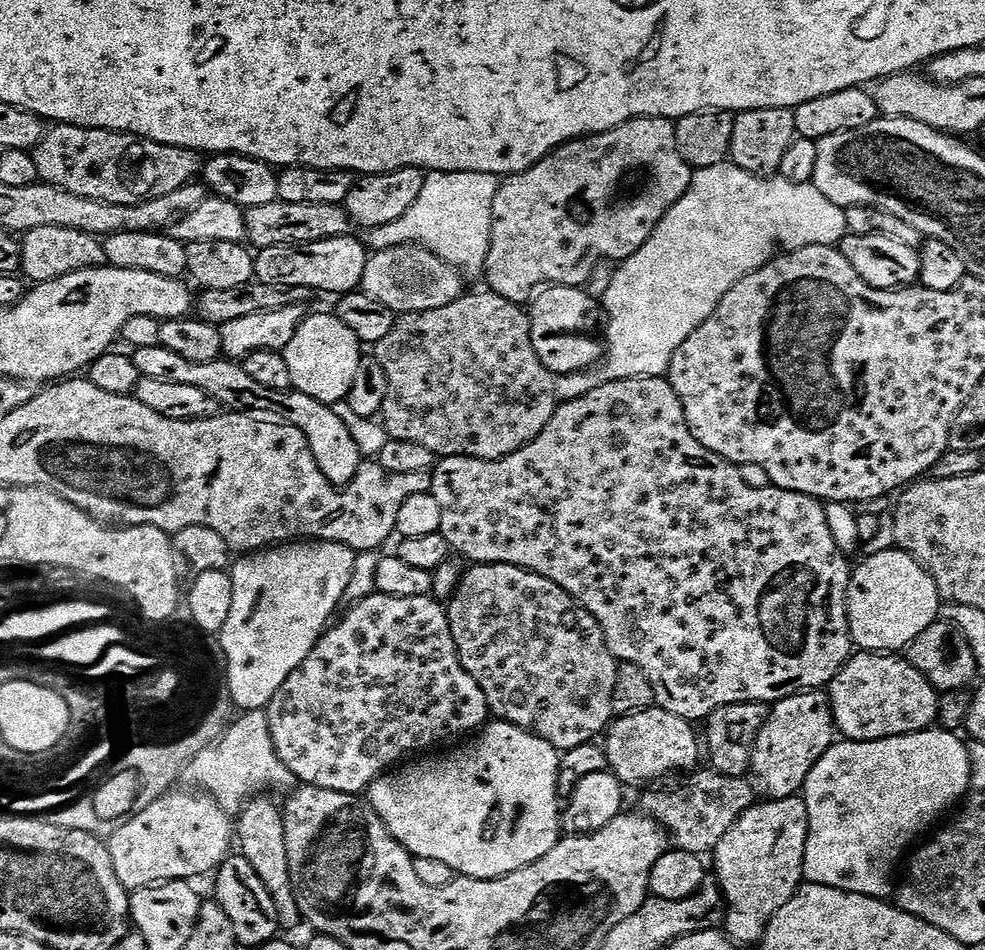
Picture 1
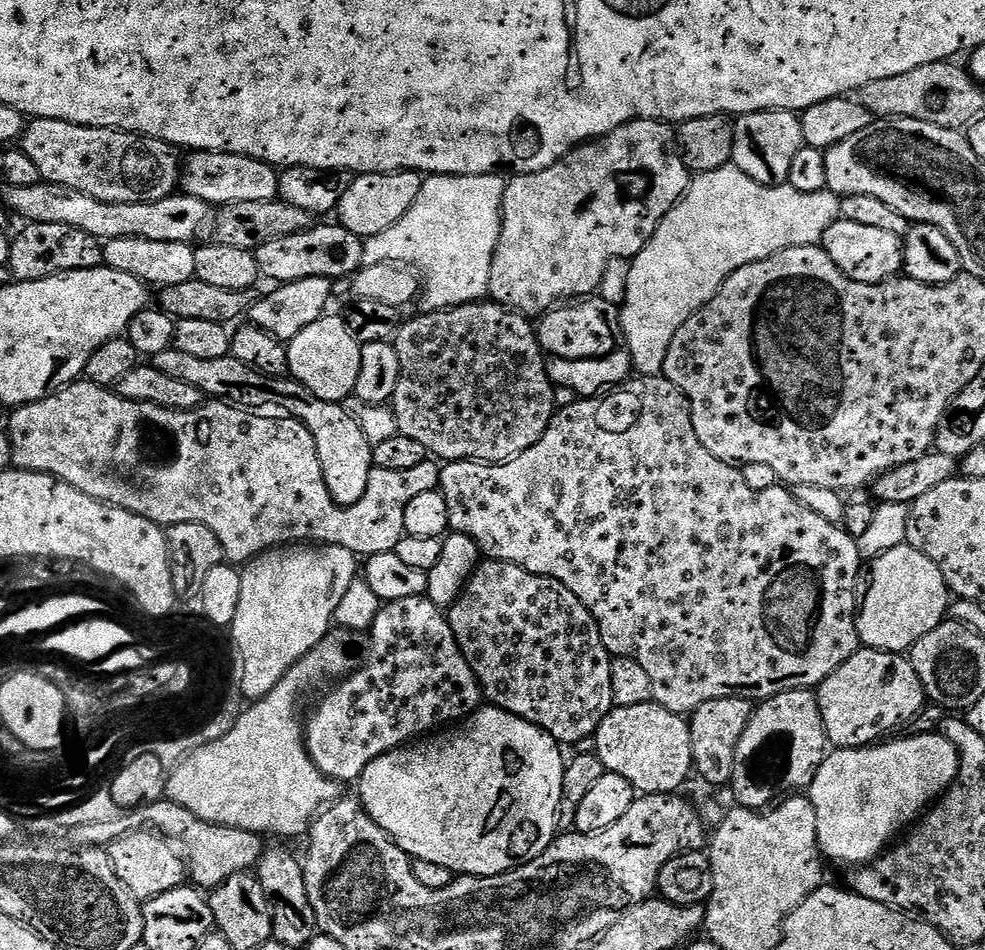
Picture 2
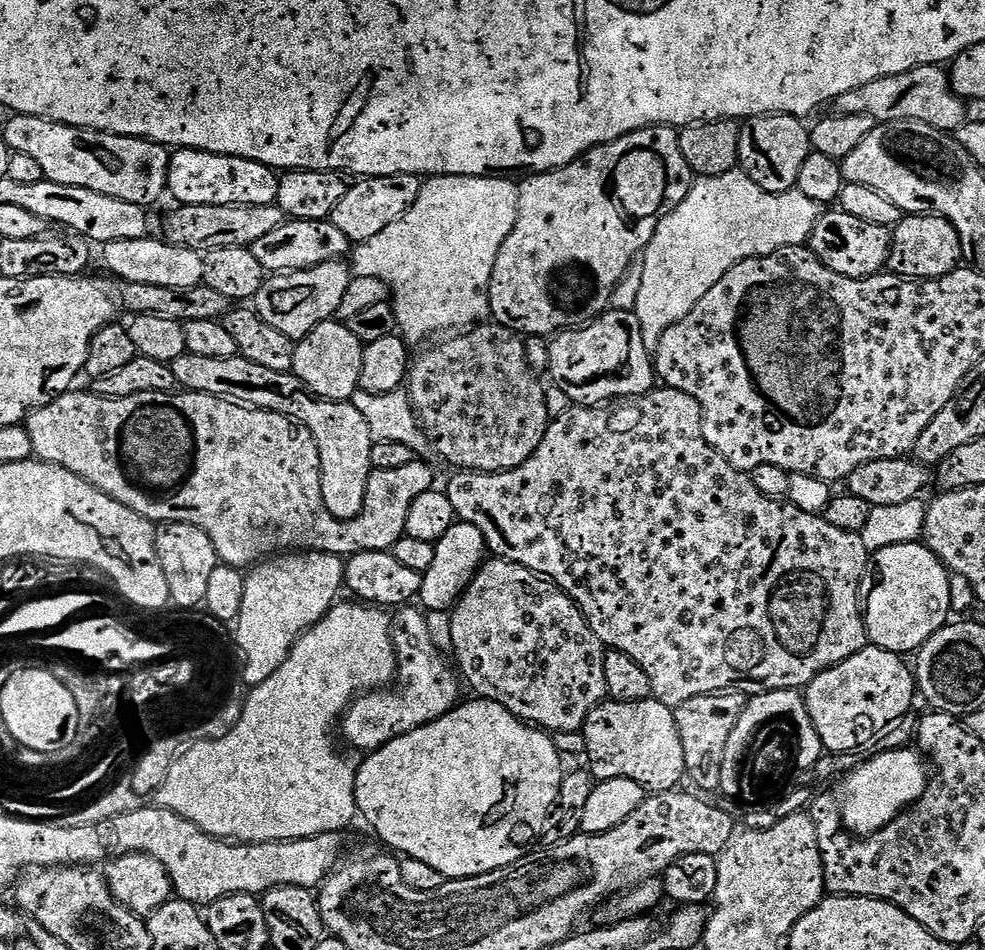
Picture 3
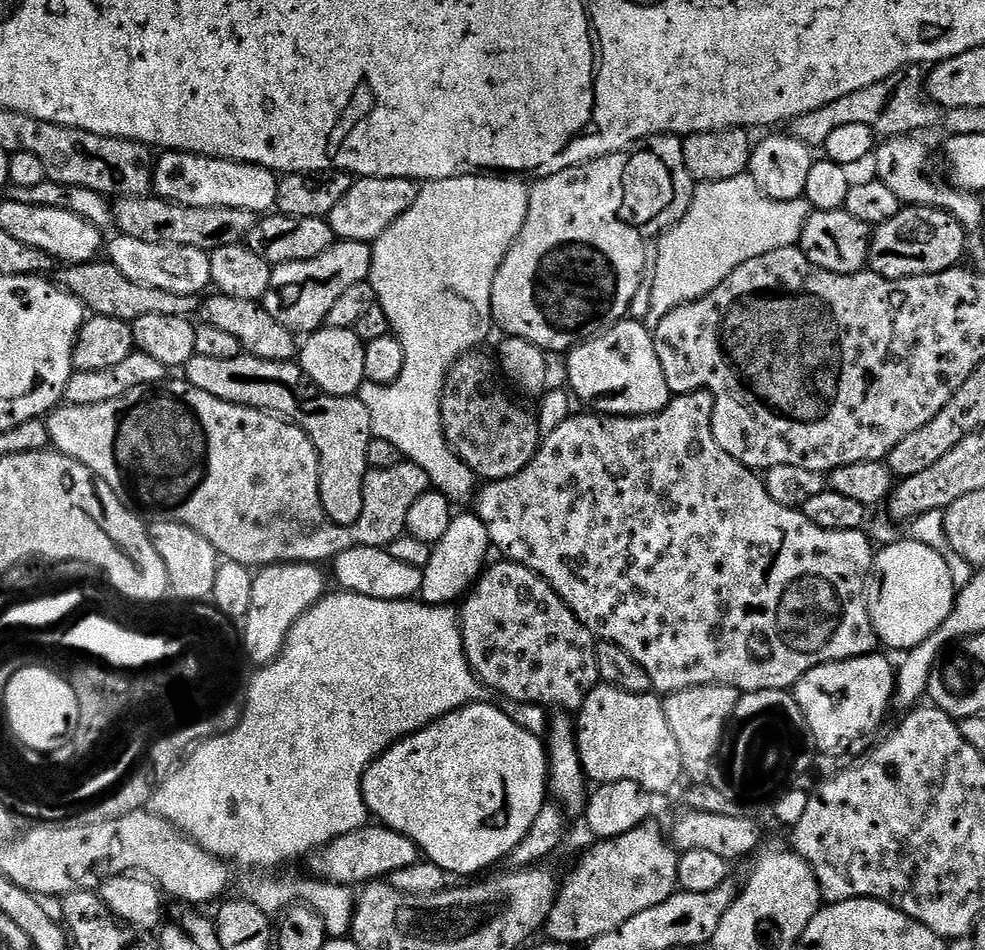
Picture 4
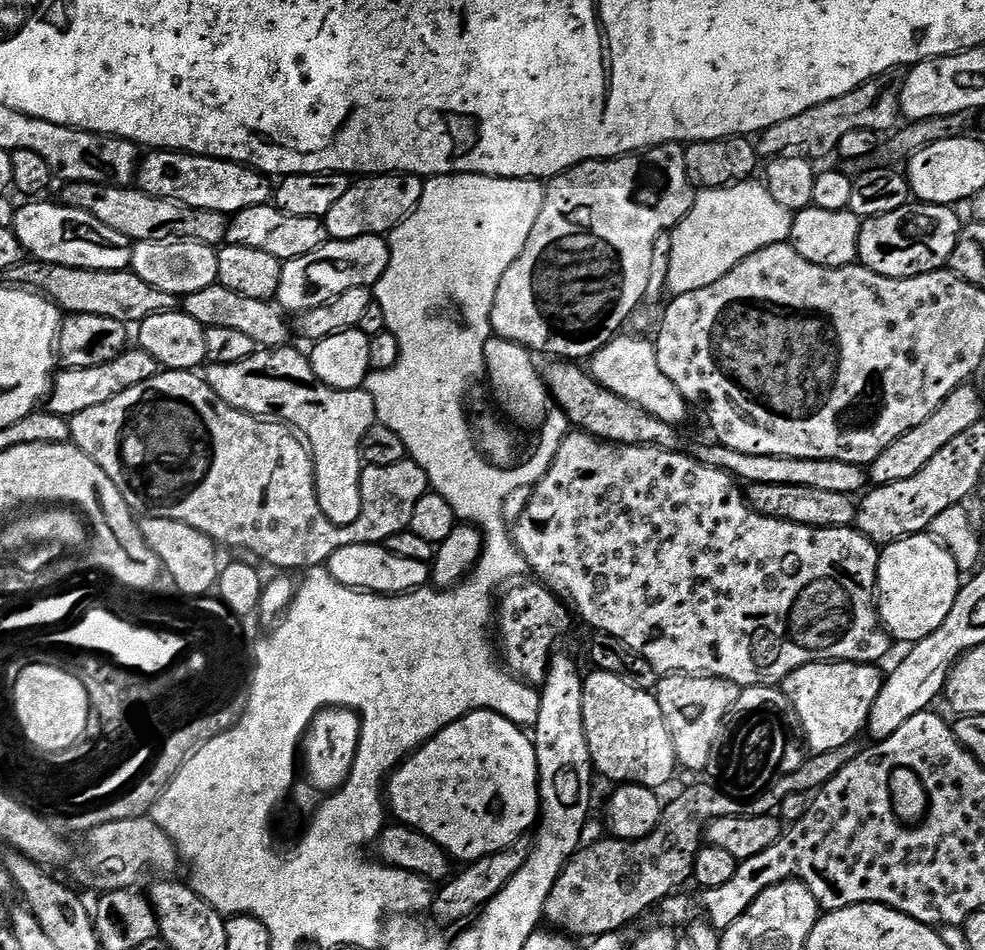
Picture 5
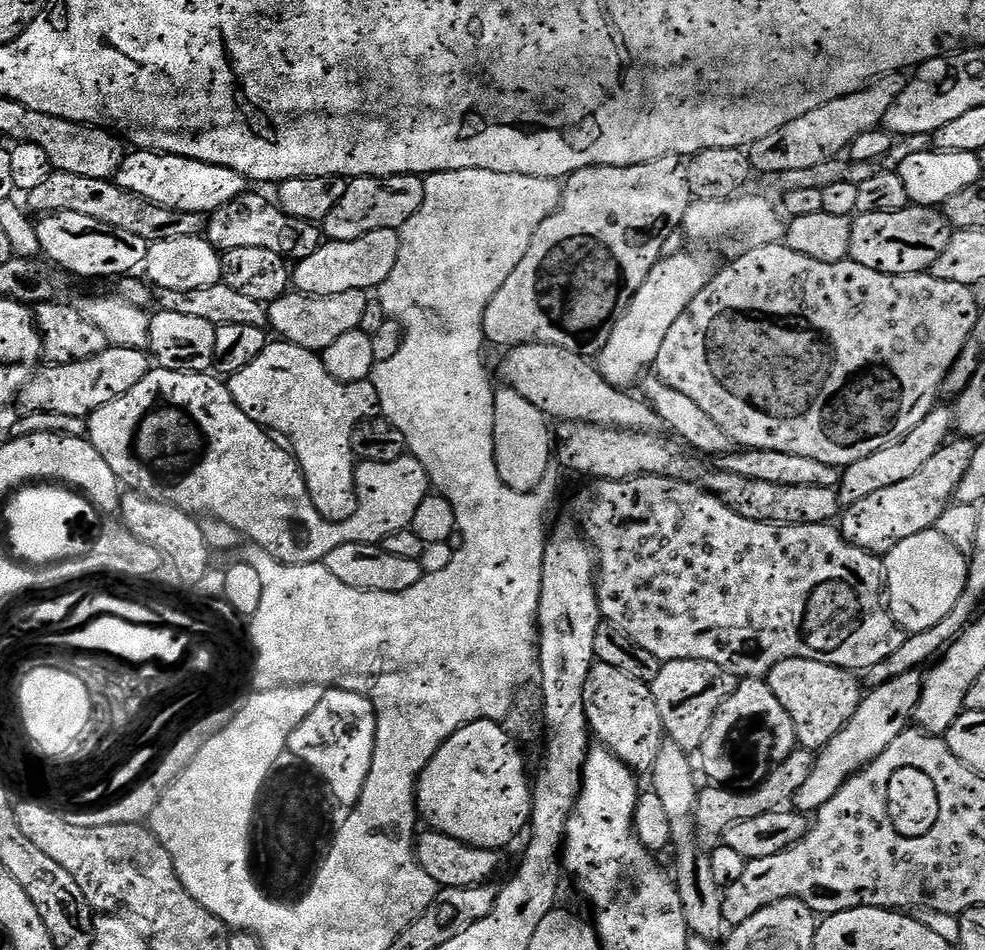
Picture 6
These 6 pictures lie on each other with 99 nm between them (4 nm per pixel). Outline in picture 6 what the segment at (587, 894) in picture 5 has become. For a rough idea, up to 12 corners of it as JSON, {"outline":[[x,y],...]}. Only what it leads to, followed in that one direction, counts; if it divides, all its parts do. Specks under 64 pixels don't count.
{"outline":[[796,746],[754,788],[708,786],[694,831],[719,845],[734,822],[779,812],[810,778],[817,753]]}

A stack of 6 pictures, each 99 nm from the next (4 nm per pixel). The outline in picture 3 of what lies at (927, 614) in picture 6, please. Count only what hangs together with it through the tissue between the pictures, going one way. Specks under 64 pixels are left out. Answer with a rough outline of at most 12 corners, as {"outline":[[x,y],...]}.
{"outline":[[927,544],[871,553],[869,645],[912,654],[949,623]]}

